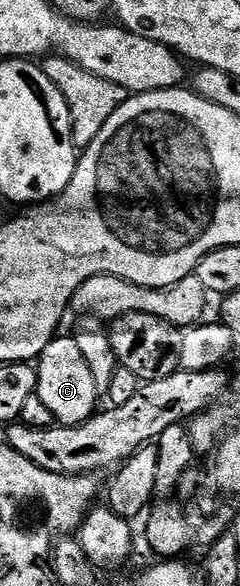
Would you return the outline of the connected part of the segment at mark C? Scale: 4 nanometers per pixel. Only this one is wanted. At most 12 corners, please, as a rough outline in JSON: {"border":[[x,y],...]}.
{"border":[[74,336],[37,359],[36,394],[60,425],[95,416],[101,390]]}

